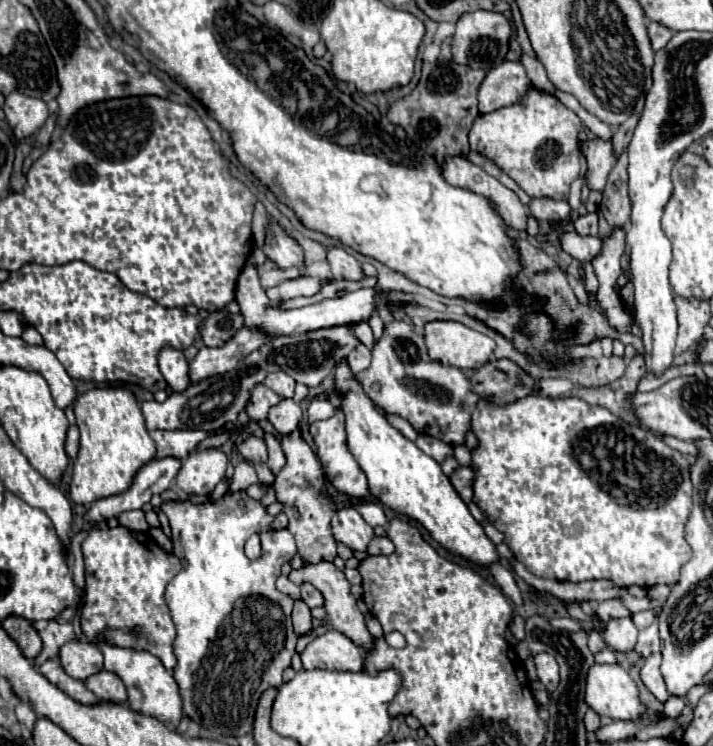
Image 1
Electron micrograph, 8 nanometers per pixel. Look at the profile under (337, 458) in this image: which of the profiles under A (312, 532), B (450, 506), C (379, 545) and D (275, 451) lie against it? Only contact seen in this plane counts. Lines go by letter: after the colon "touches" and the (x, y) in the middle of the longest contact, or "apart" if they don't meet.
A: touches (320, 465)
B: touches (353, 455)
C: apart
D: apart

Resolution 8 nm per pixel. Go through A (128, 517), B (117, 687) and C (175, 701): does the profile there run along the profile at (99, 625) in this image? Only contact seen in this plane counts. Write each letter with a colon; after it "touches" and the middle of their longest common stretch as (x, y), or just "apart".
A: touches (133, 529)
B: apart
C: touches (138, 650)

